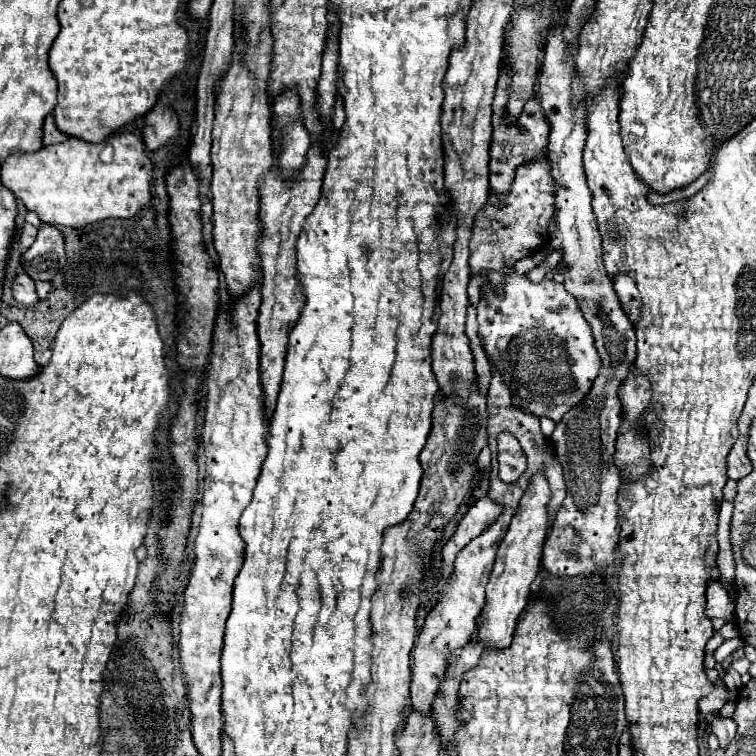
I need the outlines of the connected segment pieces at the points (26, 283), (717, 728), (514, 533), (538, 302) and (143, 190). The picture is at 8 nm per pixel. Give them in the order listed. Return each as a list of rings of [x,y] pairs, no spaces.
[[[19,273],[13,279],[13,297],[23,305],[39,303],[39,297],[37,297],[37,291],[35,291],[35,283],[31,281],[31,277],[27,277],[27,273]]]
[[[715,715],[715,721],[711,723],[711,729],[713,729],[713,733],[715,733],[717,739],[719,739],[719,747],[721,747],[721,749],[727,749],[727,745],[729,745],[729,743],[733,741],[733,737],[735,737],[737,725],[735,725],[733,719],[723,719],[723,717]]]
[[[537,473],[531,479],[531,485],[527,493],[523,495],[519,509],[515,517],[511,519],[511,525],[507,529],[507,535],[503,537],[499,545],[499,553],[487,583],[487,603],[483,607],[481,615],[481,627],[477,629],[477,639],[487,649],[505,649],[505,645],[511,645],[513,631],[517,625],[517,619],[521,611],[527,605],[527,597],[531,593],[529,585],[537,577],[539,565],[541,565],[541,551],[549,527],[549,515],[547,515],[547,503],[549,503],[549,485],[541,473]]]
[[[513,265],[501,269],[501,273],[505,277],[503,291],[495,291],[487,283],[477,305],[481,347],[509,387],[513,405],[557,423],[583,401],[603,367],[591,327],[583,319],[575,297],[561,283],[549,279],[533,283],[527,275],[519,275]]]
[[[131,131],[111,135],[101,143],[87,143],[77,137],[69,137],[63,143],[47,145],[35,153],[15,153],[7,157],[1,167],[3,185],[11,189],[29,211],[35,211],[43,223],[55,227],[85,227],[109,217],[131,219],[149,203],[151,179],[153,163],[145,153],[145,141]]]

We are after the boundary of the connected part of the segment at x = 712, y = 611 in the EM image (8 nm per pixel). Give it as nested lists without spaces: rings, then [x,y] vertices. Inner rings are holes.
[[[711,579],[707,583],[707,607],[705,607],[705,615],[707,617],[723,617],[725,621],[733,621],[735,619],[735,605],[729,599],[729,593],[725,591],[725,587],[721,585],[719,579]]]

